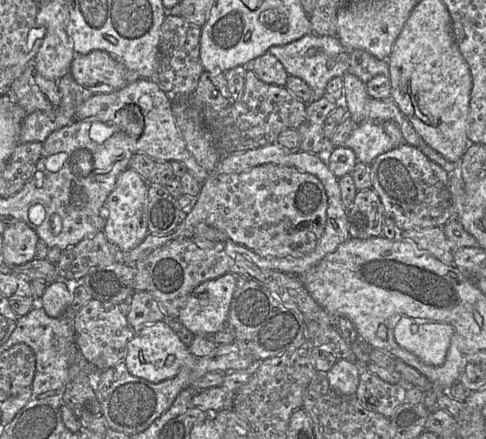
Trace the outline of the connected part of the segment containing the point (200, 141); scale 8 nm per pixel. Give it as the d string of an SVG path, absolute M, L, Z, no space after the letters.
M250 67L240 98L224 109L214 110L194 95L171 97L171 101L176 126L188 151L209 172L229 154L275 143L282 131L298 129L306 117L307 106L285 86L261 81Z

